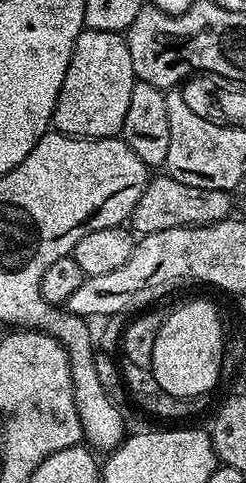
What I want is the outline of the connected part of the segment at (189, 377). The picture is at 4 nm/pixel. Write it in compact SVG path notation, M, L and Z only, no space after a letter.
M190 300L179 308L169 309L160 334L156 334L149 369L169 394L180 397L209 394L222 372L222 320L217 306L206 300Z

